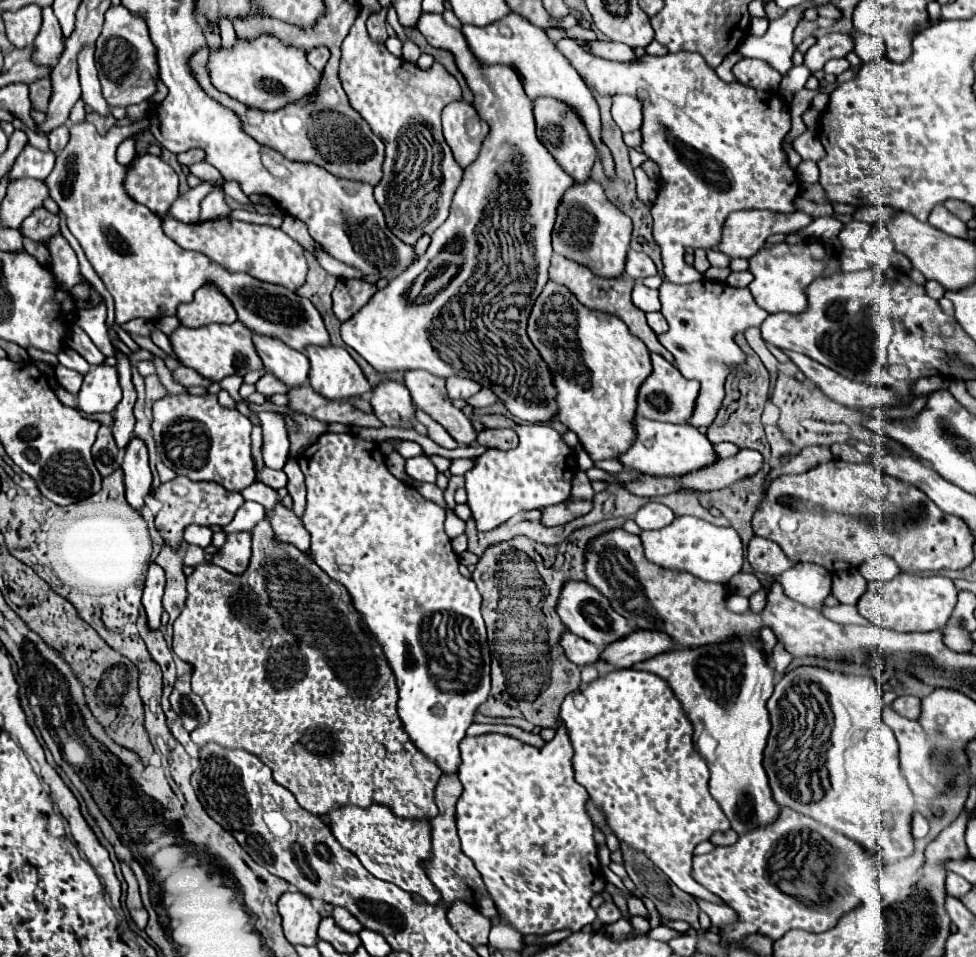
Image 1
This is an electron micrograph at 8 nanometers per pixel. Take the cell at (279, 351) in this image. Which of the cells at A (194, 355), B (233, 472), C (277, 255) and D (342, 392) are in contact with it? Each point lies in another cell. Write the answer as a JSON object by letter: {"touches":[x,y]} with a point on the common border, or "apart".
{"A":{"touches":[255,350]},"B":"apart","C":"apart","D":{"touches":[309,365]}}

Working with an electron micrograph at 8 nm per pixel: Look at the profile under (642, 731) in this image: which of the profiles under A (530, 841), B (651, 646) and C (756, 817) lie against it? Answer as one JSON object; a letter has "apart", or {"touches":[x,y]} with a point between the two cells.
{"A":{"touches":[572,760]},"B":{"touches":[623,669]},"C":{"touches":[675,696]}}

